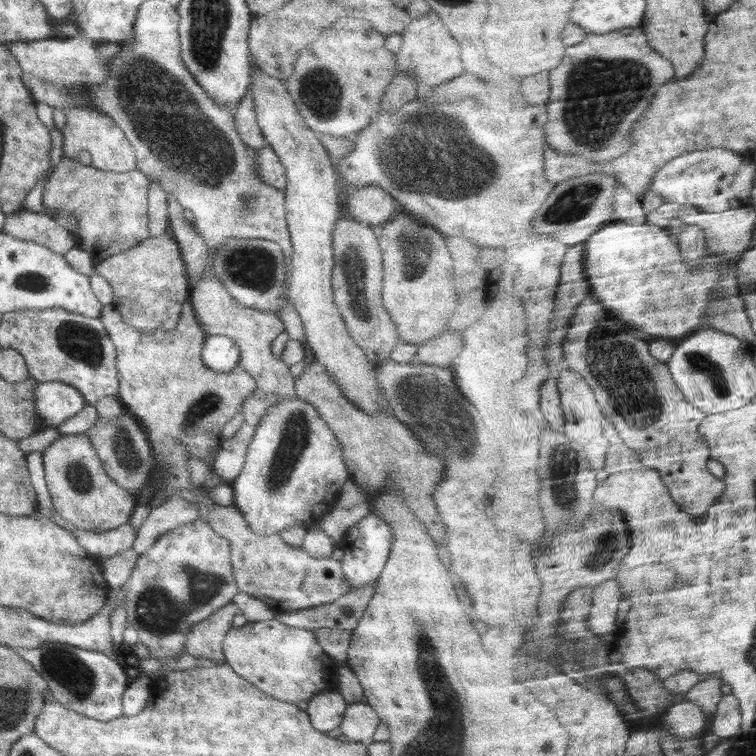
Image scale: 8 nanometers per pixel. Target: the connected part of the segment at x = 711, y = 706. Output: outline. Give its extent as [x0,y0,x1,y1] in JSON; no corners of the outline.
[683,674,725,734]

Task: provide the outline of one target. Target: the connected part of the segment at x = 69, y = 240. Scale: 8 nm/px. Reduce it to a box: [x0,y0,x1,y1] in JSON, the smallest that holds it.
[1,210,76,254]

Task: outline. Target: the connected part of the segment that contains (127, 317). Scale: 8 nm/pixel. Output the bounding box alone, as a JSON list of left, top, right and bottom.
[94,233,191,331]

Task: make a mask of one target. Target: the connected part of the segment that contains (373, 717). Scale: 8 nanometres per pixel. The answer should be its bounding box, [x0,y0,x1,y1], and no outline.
[340,702,380,743]

